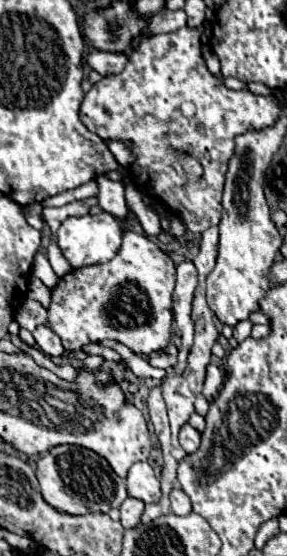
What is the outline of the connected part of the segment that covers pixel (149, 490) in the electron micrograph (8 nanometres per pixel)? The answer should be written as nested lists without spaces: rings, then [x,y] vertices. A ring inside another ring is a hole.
[[[148,462],[134,464],[128,472],[126,484],[128,484],[128,496],[138,498],[146,504],[160,502],[160,496],[162,496],[160,480],[156,478],[156,474],[154,474],[154,470],[150,468]]]

